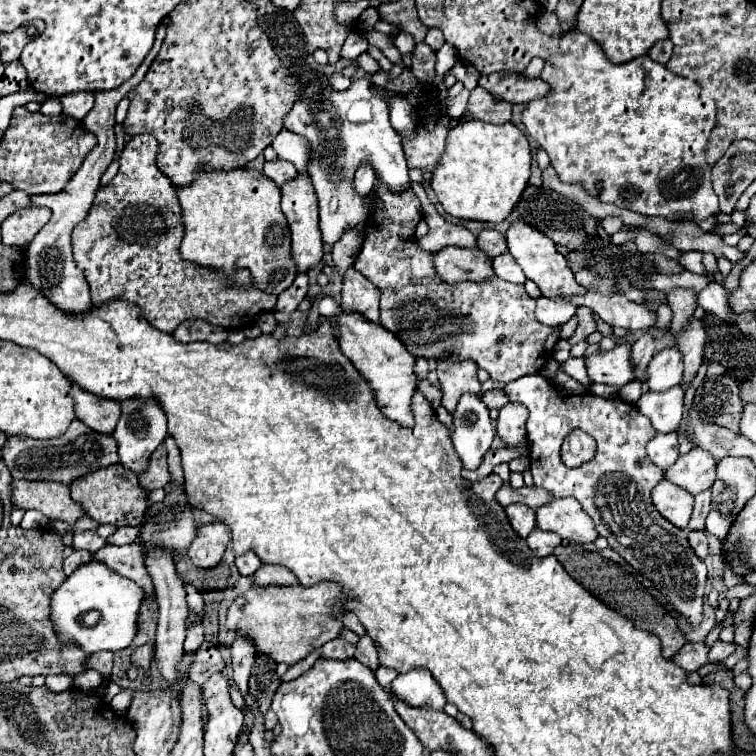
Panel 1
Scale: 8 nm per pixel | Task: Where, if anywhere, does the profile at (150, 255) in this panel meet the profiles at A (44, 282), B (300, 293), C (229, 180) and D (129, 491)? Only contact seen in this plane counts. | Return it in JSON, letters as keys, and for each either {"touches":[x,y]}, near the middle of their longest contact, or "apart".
{"A":{"touches":[72,251]},"B":{"touches":[275,304]},"C":{"touches":[209,268]},"D":"apart"}

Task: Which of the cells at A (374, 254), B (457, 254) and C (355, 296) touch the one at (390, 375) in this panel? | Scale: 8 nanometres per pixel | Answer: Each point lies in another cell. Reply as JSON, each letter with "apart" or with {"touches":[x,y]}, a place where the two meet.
{"A":{"touches":[398,340]},"B":"apart","C":{"touches":[358,314]}}

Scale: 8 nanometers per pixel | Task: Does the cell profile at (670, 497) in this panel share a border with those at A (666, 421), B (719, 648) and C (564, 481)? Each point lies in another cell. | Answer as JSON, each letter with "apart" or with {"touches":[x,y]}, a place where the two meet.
{"A":"apart","B":"apart","C":{"touches":[658,510]}}

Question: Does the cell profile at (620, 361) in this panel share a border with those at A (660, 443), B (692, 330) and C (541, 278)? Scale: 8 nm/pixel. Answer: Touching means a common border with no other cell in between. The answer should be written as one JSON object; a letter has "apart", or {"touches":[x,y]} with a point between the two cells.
{"A":"apart","B":"apart","C":"apart"}

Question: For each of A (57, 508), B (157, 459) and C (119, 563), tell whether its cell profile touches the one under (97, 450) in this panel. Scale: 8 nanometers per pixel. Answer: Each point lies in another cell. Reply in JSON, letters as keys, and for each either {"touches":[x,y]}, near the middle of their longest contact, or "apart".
{"A":{"touches":[42,480]},"B":"apart","C":"apart"}

